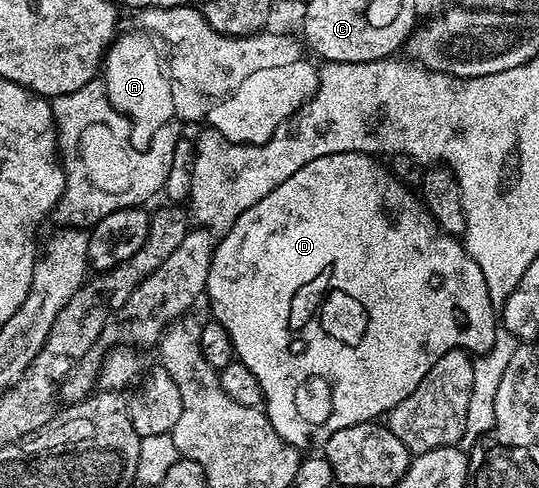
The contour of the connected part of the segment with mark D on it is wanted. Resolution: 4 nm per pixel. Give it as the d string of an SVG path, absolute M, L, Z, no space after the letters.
M342 152L325 154L325 158L313 158L313 162L301 166L297 174L285 178L281 186L269 190L261 202L249 206L245 214L238 216L229 231L218 237L215 252L211 256L205 293L205 300L211 303L210 315L229 334L235 360L244 364L257 380L262 396L261 408L271 423L271 429L296 450L318 449L337 430L374 421L413 394L421 378L425 378L431 369L432 360L427 356L415 356L415 352L407 352L407 356L395 356L395 348L387 348L387 344L395 344L395 336L403 336L399 344L415 344L415 336L427 336L427 348L431 348L431 332L434 330L435 348L441 354L456 351L457 346L462 346L471 354L487 354L495 342L497 308L489 298L485 274L479 272L470 251L456 237L440 232L422 199L416 193L414 196L411 193L414 191L408 185L402 184L375 160L378 159L374 155L365 152Z

